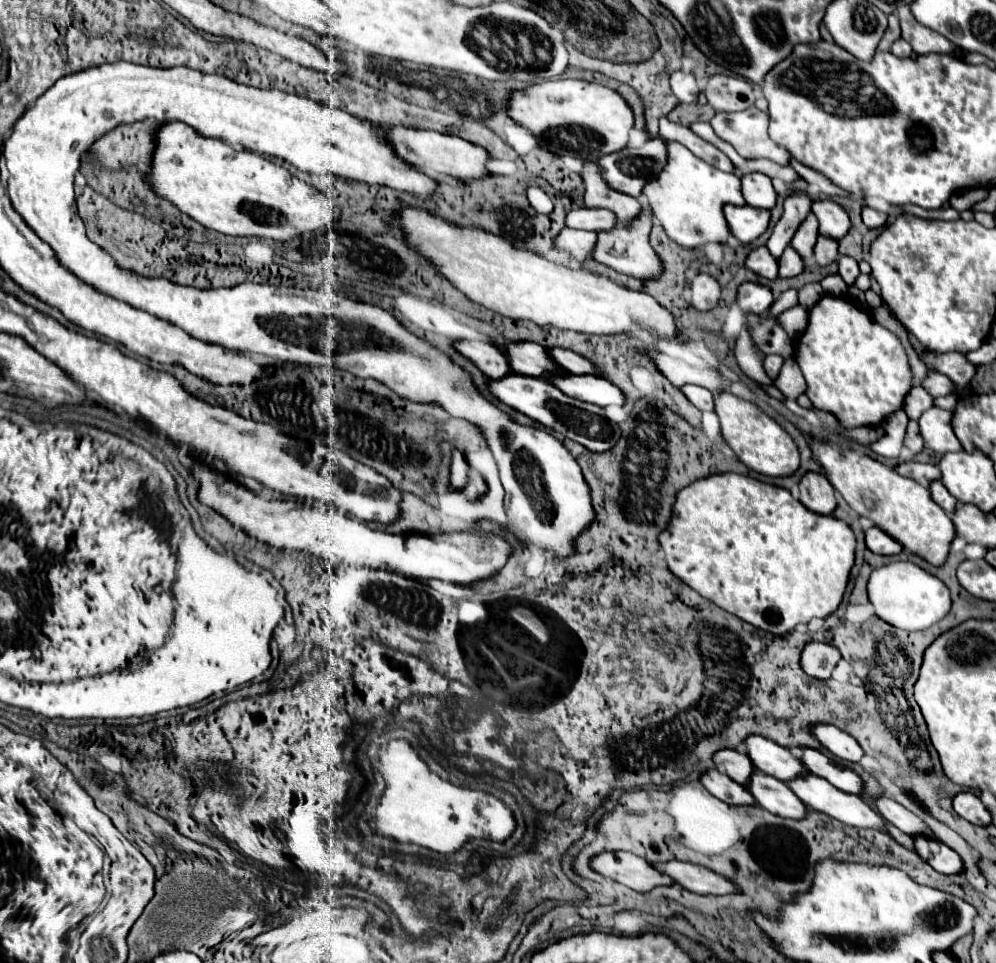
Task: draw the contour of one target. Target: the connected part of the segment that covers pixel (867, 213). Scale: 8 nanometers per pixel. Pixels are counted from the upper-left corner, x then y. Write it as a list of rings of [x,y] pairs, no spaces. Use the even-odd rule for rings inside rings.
[[[865,207],[865,209],[863,209],[863,223],[865,223],[867,227],[871,227],[871,229],[881,227],[881,225],[885,223],[885,219],[887,219],[887,215],[881,213],[881,211],[875,211],[875,209],[871,209],[871,207]]]

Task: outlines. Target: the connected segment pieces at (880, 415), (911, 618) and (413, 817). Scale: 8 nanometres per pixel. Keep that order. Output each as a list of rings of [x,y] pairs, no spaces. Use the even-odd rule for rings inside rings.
[[[825,295],[809,315],[809,325],[805,333],[797,339],[795,359],[803,371],[803,377],[809,385],[807,397],[811,403],[823,411],[833,413],[847,429],[881,425],[887,415],[903,407],[903,399],[911,389],[909,383],[909,363],[907,353],[901,347],[899,339],[889,333],[885,327],[875,323],[867,311],[855,305],[849,297],[829,297]]]
[[[895,561],[885,567],[879,567],[871,573],[867,583],[869,603],[875,609],[875,615],[885,623],[903,629],[903,631],[923,631],[941,621],[951,607],[949,589],[937,577],[929,575],[921,567],[909,561]]]
[[[389,741],[381,747],[381,773],[387,789],[377,805],[373,829],[395,841],[415,843],[437,853],[453,853],[465,845],[467,839],[503,841],[515,829],[511,811],[493,795],[481,791],[459,789],[439,779],[417,757],[417,751],[407,741]]]

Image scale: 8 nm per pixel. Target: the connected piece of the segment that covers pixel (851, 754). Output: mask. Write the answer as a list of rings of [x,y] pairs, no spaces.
[[[813,725],[813,737],[819,739],[823,747],[827,747],[835,757],[857,763],[863,757],[861,745],[845,731],[833,727],[833,725]]]

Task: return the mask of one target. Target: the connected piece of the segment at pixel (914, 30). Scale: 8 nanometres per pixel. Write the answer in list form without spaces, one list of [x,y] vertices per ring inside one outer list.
[[[899,7],[897,9],[899,21],[901,21],[901,31],[903,39],[913,47],[917,55],[927,55],[927,53],[945,53],[945,55],[955,55],[953,43],[949,43],[943,35],[937,35],[935,31],[929,31],[927,27],[921,27],[909,11],[909,7]]]

